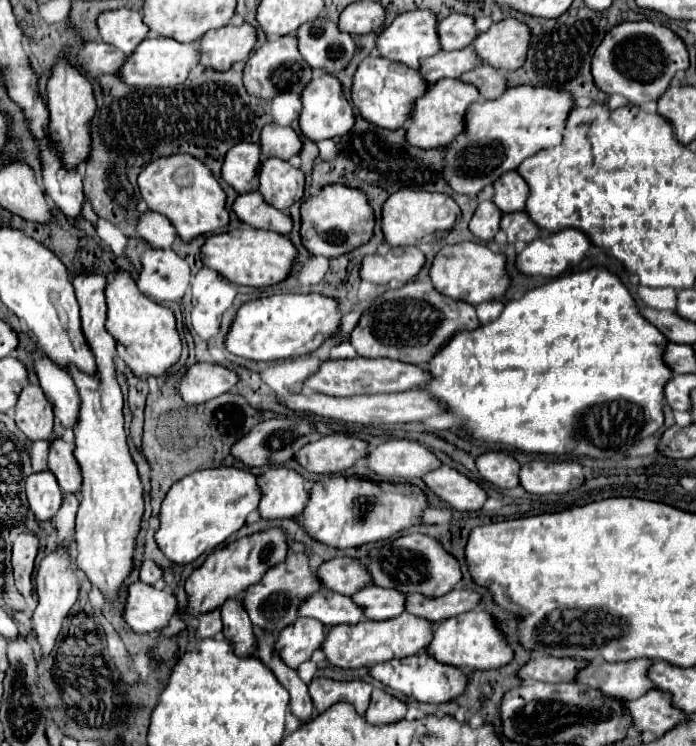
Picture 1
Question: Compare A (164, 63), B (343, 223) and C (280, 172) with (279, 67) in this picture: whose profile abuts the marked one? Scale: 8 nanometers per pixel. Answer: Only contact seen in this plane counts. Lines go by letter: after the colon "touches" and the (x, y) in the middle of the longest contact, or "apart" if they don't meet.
A: apart
B: apart
C: apart

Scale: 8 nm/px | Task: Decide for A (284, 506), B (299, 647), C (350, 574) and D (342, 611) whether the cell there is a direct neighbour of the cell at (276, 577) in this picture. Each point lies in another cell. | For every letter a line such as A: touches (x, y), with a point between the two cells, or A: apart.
A: apart
B: touches (287, 625)
C: touches (318, 579)
D: touches (305, 599)

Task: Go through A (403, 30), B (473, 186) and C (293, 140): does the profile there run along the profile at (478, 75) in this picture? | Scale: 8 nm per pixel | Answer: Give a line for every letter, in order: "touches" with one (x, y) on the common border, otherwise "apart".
A: apart
B: touches (496, 97)
C: apart

